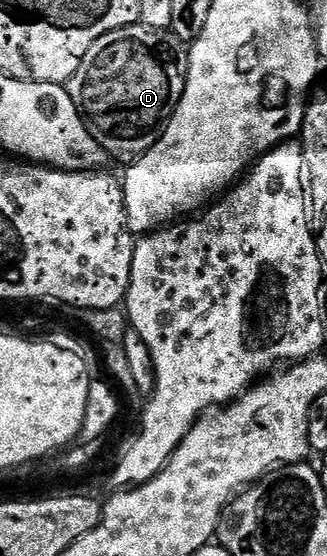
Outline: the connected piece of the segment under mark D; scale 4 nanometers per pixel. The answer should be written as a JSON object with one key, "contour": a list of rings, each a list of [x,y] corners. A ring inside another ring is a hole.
{"contour":[[[139,23],[102,35],[80,60],[78,71],[66,83],[78,115],[90,135],[108,154],[112,145],[158,143],[184,94],[188,78],[188,49],[171,32],[148,29]]]}

